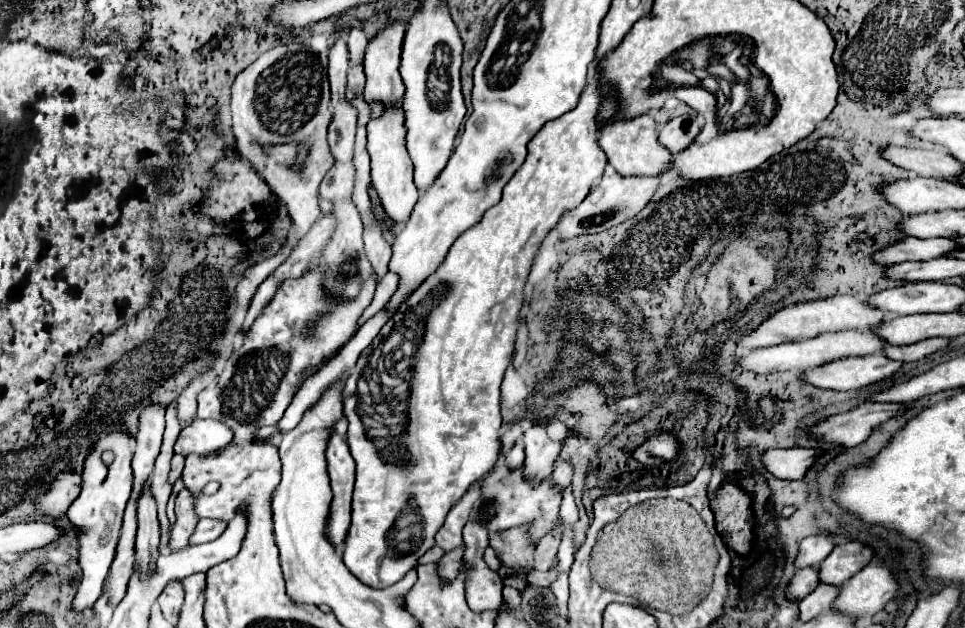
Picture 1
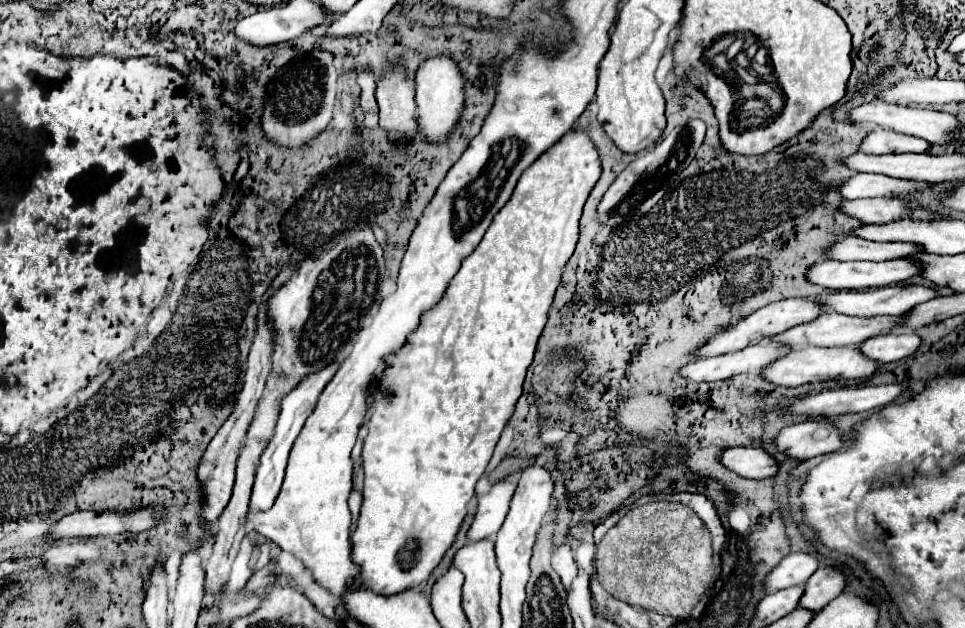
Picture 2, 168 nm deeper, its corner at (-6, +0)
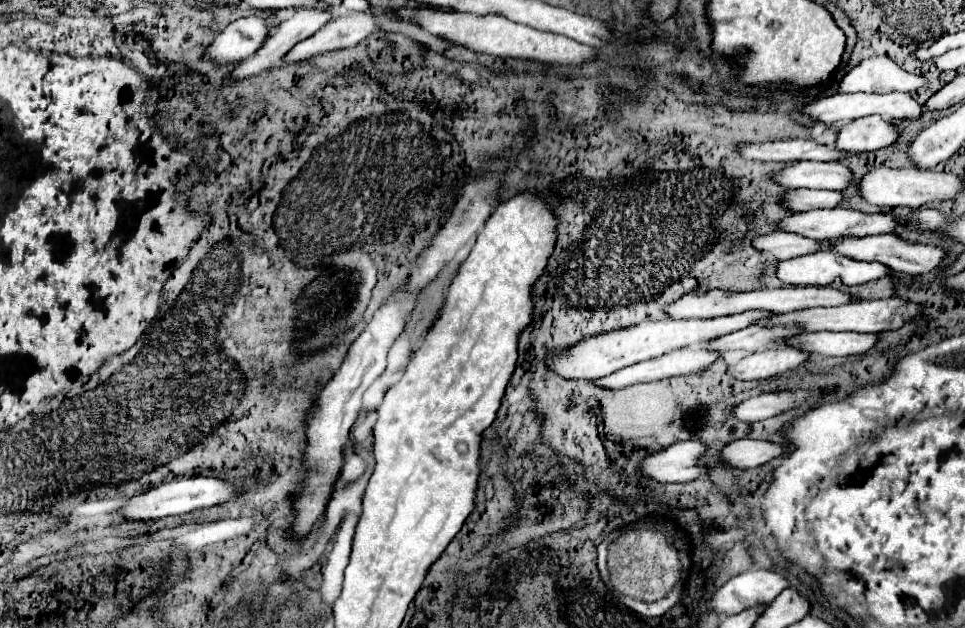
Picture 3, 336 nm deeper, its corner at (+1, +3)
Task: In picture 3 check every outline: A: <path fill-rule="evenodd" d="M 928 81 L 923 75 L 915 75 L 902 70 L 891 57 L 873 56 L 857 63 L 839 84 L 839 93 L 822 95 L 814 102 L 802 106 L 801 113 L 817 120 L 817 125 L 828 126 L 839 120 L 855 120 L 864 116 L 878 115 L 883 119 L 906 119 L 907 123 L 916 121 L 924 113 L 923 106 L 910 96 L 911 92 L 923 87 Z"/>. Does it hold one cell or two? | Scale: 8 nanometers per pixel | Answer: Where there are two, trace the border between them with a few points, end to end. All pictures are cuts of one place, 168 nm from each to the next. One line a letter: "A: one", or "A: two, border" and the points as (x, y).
A: two, border (839, 93), (856, 91), (882, 93), (893, 90), (909, 93)

